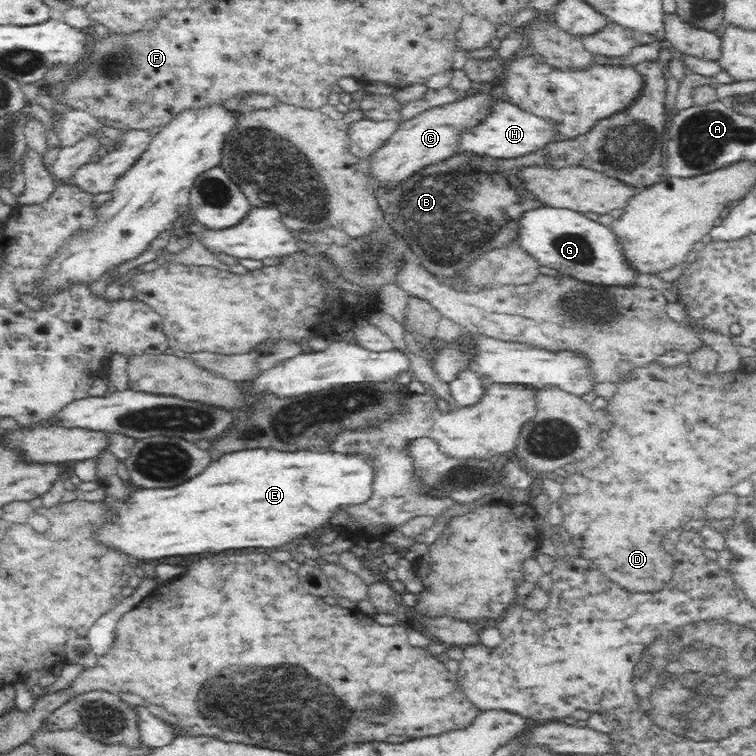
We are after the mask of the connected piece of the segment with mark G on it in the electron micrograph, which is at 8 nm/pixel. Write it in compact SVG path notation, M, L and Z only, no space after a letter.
M541 205L524 211L520 220L516 218L516 232L511 243L532 255L540 266L554 268L578 281L624 286L634 284L638 276L623 260L621 248L608 226L564 207Z

